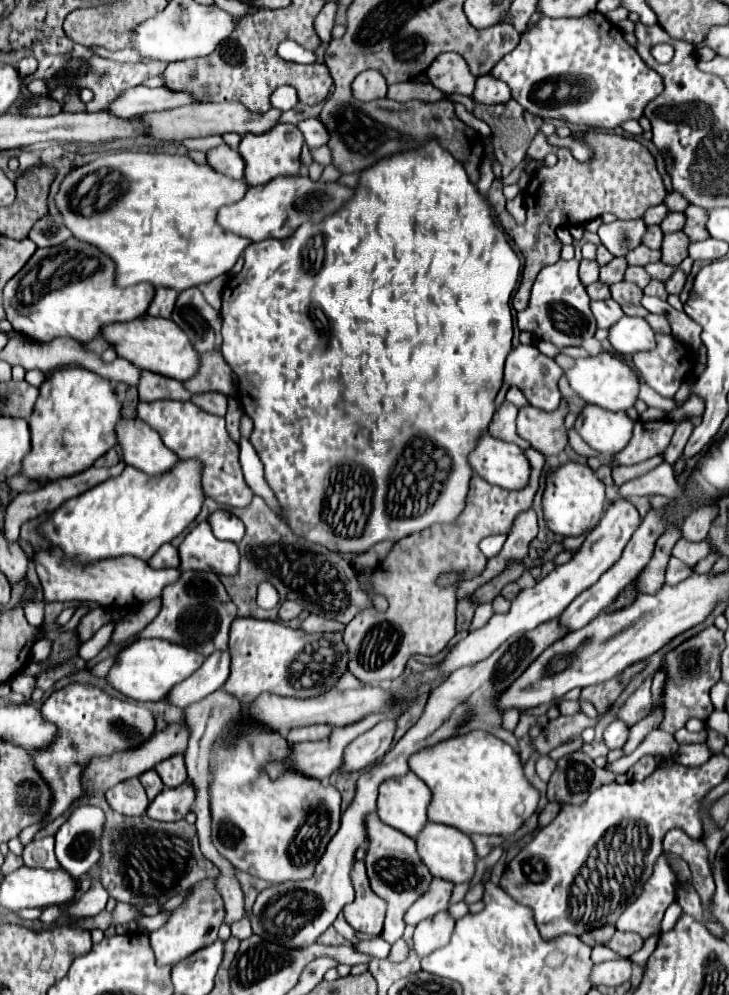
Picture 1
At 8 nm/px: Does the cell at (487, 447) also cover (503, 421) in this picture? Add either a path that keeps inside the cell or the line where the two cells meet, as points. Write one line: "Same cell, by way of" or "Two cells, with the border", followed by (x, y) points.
Two cells, with the border (487, 433), (490, 433), (490, 436), (493, 436), (495, 439), (513, 442), (525, 451)

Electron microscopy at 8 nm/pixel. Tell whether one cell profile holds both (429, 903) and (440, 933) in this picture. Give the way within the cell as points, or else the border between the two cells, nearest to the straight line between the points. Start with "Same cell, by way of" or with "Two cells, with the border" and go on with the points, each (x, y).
Two cells, with the border (416, 927), (422, 920), (430, 919), (430, 916), (434, 916), (434, 914), (437, 914), (442, 910), (449, 910)

